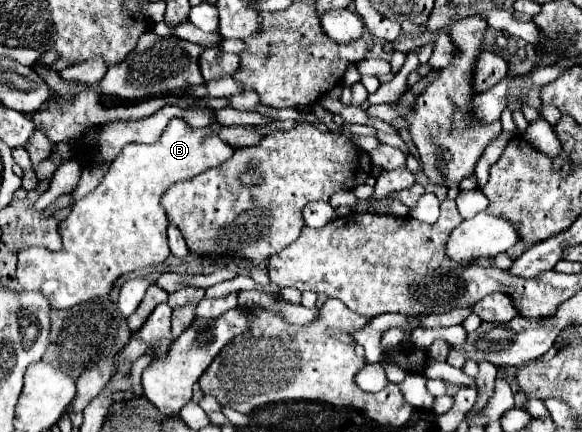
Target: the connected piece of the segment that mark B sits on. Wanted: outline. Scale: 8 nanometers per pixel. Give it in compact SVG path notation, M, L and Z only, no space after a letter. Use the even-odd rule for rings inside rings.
M173 119L157 143L153 145L125 145L125 149L111 163L107 175L99 183L99 187L75 201L69 217L61 221L59 233L65 239L61 251L49 251L45 247L25 247L21 249L17 263L17 281L23 289L33 289L43 293L53 309L69 309L77 303L85 303L93 297L103 297L111 291L117 277L145 269L151 265L159 265L169 257L167 245L167 217L161 207L163 193L175 183L183 179L191 179L219 163L227 161L233 155L233 149L217 137L215 125L205 129L191 129L181 119Z

